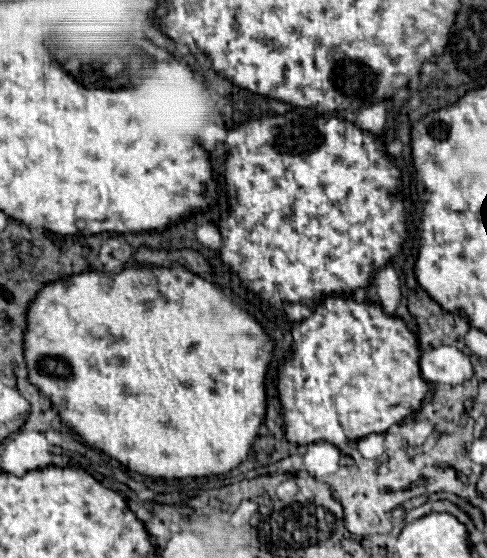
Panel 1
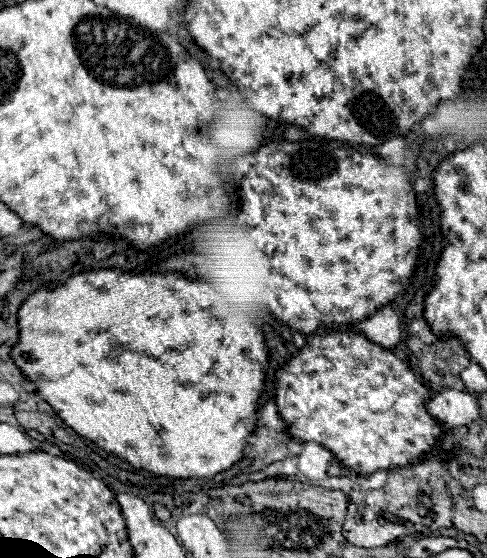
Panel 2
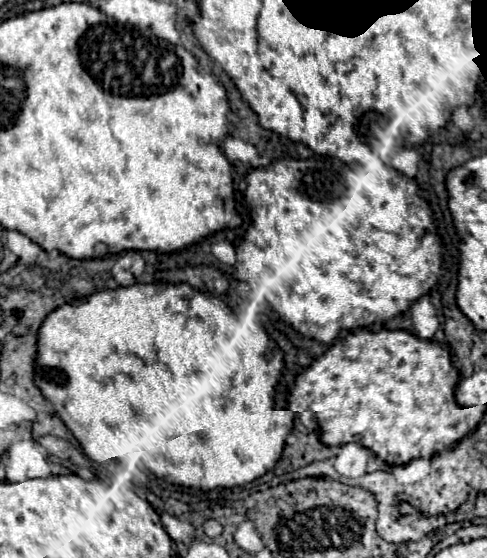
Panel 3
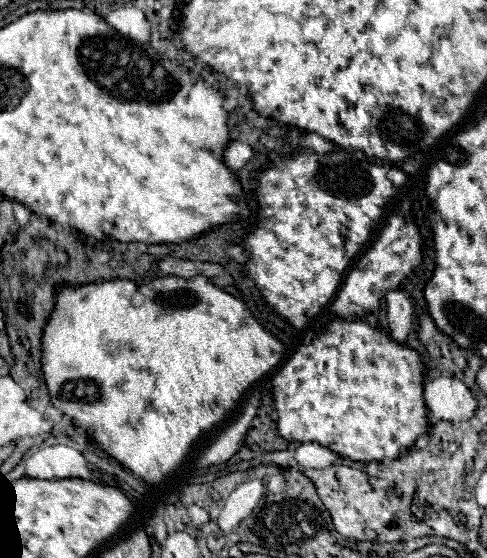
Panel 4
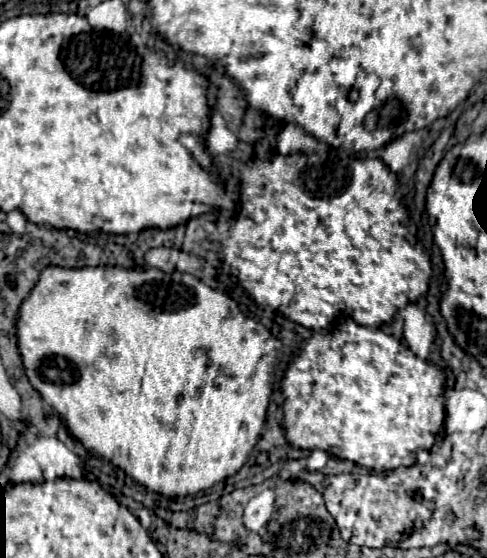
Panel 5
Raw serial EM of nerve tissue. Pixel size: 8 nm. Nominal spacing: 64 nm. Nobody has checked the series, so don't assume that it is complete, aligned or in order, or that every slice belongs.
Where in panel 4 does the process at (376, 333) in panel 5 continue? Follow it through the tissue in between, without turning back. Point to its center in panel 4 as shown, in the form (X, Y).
(349, 391)

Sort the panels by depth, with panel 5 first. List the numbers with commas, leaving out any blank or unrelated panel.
5, 4, 1, 3, 2

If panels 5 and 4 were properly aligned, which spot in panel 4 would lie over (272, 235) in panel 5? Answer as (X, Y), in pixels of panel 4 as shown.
(284, 235)

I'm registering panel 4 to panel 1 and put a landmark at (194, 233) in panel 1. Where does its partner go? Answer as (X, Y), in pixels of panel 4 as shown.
(227, 252)

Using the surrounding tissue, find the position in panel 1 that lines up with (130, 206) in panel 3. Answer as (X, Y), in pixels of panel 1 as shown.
(109, 192)

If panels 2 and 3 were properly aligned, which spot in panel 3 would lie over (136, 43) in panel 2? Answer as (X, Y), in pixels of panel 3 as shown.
(155, 55)

